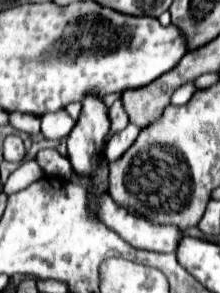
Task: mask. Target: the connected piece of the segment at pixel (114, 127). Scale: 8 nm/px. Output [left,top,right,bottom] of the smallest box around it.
[105,100,129,142]

